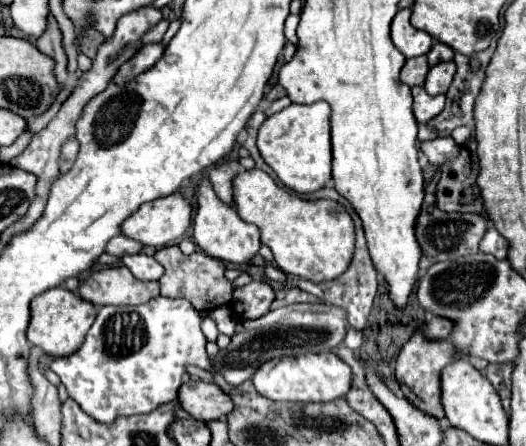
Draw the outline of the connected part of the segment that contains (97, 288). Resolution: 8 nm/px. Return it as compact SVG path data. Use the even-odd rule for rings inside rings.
M125 266L93 270L77 288L77 294L95 306L145 304L159 296L159 282L141 282Z

